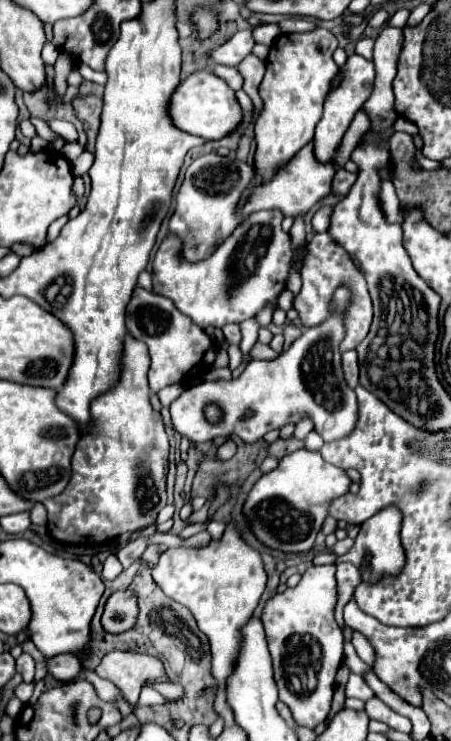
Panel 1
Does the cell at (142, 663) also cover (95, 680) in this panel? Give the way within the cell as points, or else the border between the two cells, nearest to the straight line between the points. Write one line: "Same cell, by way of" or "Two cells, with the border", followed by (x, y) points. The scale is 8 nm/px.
Two cells, with the border (95, 670), (96, 674), (98, 674), (100, 678), (109, 680), (110, 682), (114, 683), (120, 690), (124, 699), (129, 703)

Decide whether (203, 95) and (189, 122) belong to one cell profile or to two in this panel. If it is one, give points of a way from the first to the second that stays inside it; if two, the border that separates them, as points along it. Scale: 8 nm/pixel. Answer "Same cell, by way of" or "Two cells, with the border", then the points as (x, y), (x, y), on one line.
Same cell, by way of (202, 109)

